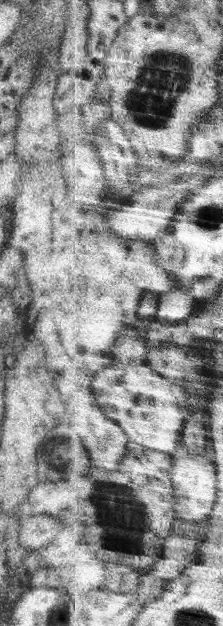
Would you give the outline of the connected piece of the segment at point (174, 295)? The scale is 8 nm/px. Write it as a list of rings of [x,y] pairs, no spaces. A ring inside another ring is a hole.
[[[183,289],[162,293],[160,295],[158,320],[164,325],[174,325],[174,323],[180,323],[180,321],[192,317],[195,300],[195,296]]]

